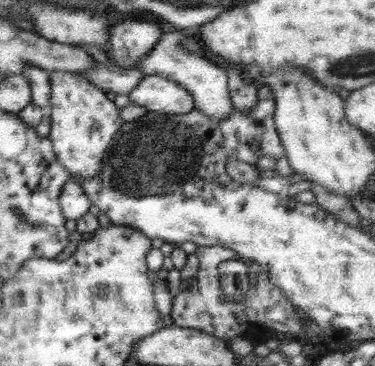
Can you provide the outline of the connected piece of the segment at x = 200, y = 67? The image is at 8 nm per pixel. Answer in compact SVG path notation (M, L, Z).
M182 30L166 32L158 39L154 49L146 57L138 59L137 62L137 69L145 75L163 76L175 83L180 83L194 97L194 109L202 111L206 116L224 119L230 115L233 106L226 67L210 54L204 42L198 40L194 34L186 34Z

